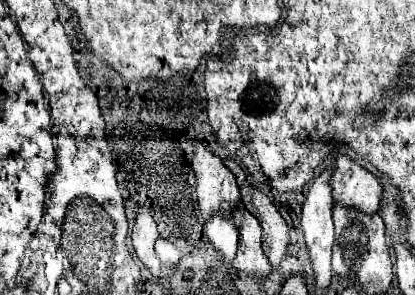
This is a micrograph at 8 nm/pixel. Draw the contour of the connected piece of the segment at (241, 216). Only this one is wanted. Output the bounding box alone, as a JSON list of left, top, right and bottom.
[233,203,271,277]

